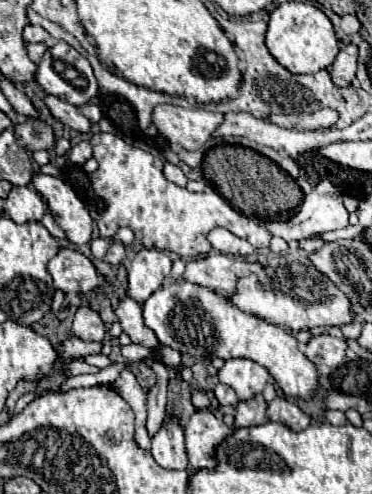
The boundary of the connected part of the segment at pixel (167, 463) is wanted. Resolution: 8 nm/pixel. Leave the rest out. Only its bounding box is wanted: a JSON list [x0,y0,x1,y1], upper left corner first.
[150,419,186,469]

